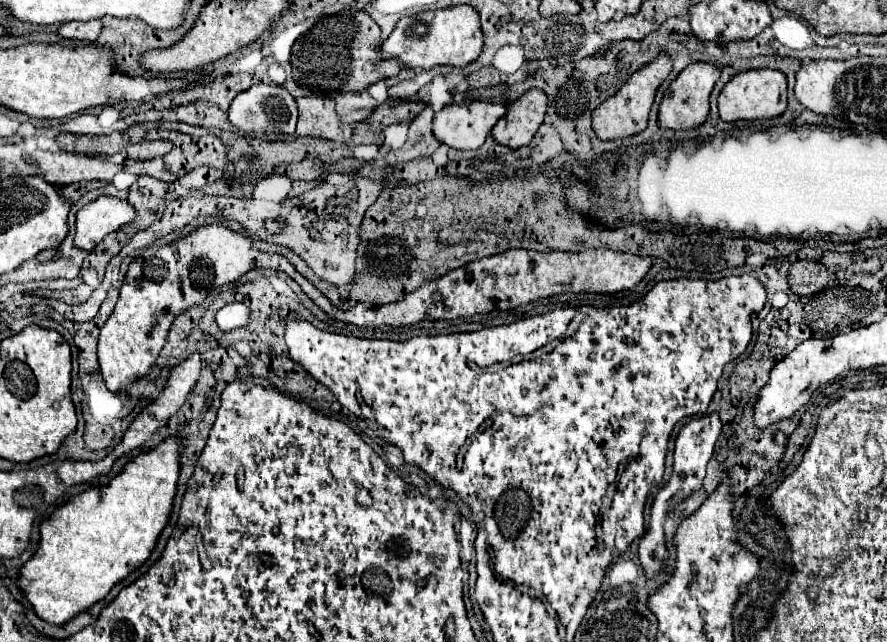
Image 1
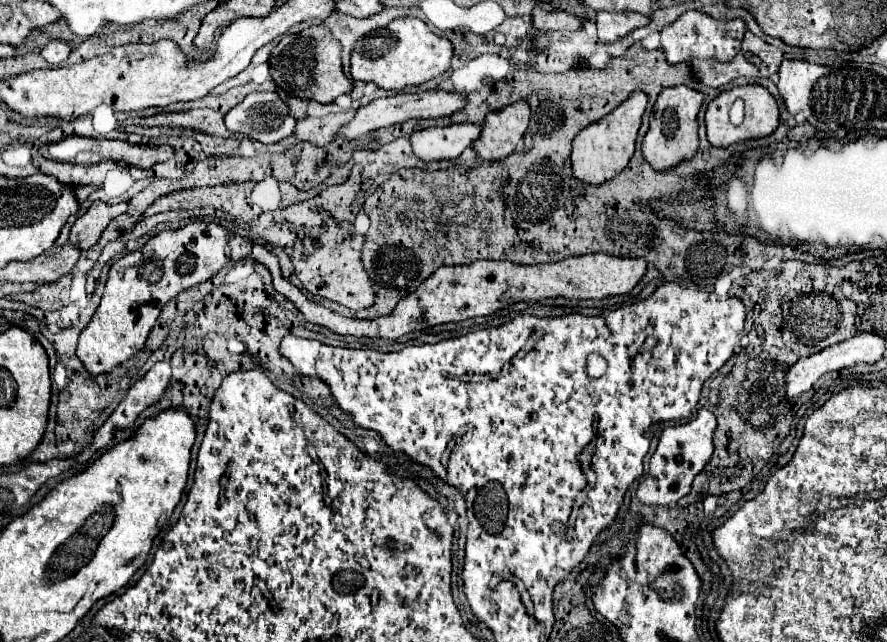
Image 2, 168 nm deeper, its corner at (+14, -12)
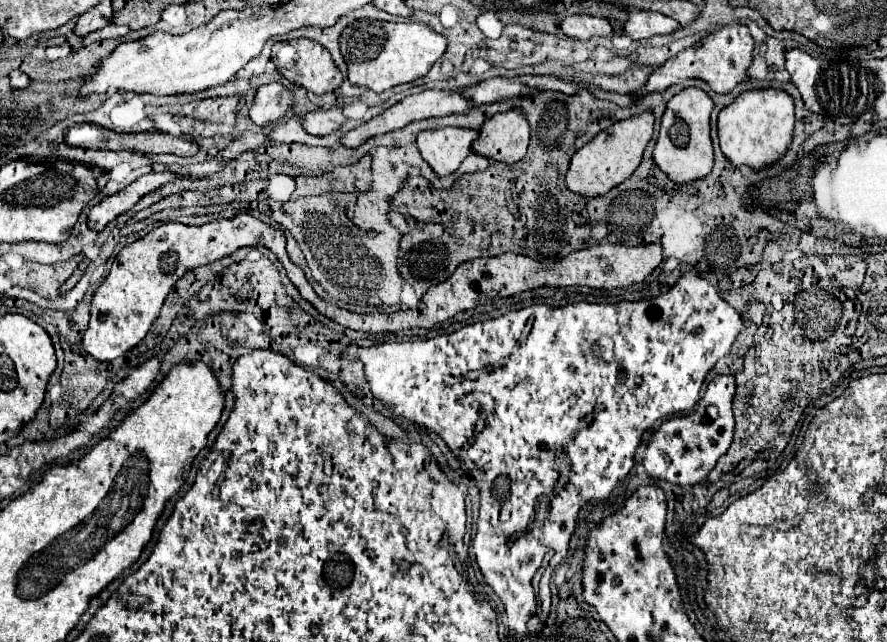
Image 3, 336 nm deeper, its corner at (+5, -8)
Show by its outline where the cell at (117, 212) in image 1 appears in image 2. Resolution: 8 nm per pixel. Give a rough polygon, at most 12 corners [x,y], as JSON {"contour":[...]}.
{"contour":[[93,202],[75,220],[69,242],[87,250],[127,204]]}

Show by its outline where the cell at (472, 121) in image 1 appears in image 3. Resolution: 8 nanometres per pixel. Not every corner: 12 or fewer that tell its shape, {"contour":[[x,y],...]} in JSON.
{"contour":[[476,130],[418,134],[418,150],[436,176],[458,170]]}

